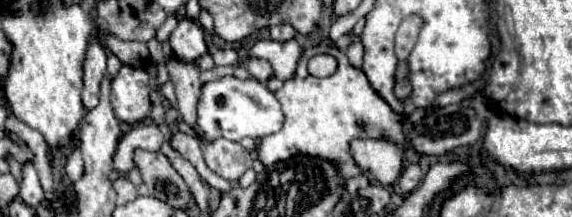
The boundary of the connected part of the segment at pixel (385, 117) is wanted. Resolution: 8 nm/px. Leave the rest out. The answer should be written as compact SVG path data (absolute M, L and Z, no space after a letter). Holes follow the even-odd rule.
M333 44L315 46L303 52L295 78L287 80L281 90L275 92L279 104L283 106L285 124L277 134L271 134L261 140L259 144L259 160L269 166L279 160L287 160L293 154L309 154L327 158L331 162L337 162L339 174L343 178L359 176L363 170L351 162L349 142L351 138L379 138L379 134L387 134L391 142L399 142L403 146L403 116L395 114L387 102L369 86L367 76L353 68L347 62L347 56ZM317 54L331 54L337 58L337 70L335 74L327 78L315 78L307 72L307 60Z

